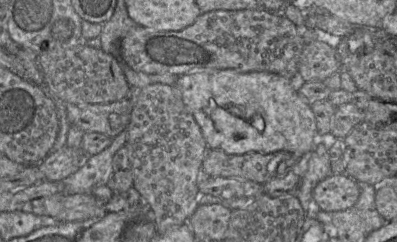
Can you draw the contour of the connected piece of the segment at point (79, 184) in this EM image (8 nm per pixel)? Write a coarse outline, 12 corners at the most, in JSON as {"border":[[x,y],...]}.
{"border":[[128,129],[62,180],[66,195],[91,193],[107,184],[115,153]]}

